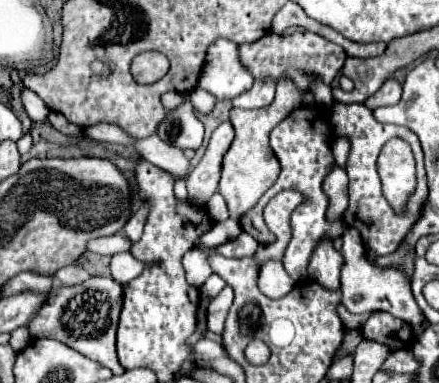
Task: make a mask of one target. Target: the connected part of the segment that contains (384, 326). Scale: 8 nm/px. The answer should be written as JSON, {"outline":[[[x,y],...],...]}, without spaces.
{"outline":[[[376,312],[362,326],[366,339],[379,341],[391,351],[407,348],[413,342],[413,329],[387,312]]]}

